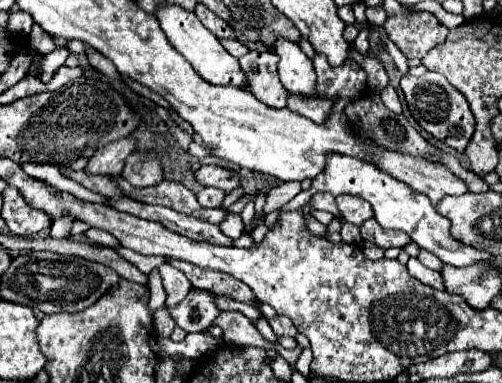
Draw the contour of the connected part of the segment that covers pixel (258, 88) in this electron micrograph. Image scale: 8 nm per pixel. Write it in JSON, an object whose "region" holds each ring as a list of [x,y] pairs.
{"region":[[[250,51],[248,55],[240,57],[240,67],[246,71],[246,89],[268,107],[282,109],[288,105],[288,93],[282,87],[276,65],[278,55],[272,51]]]}

